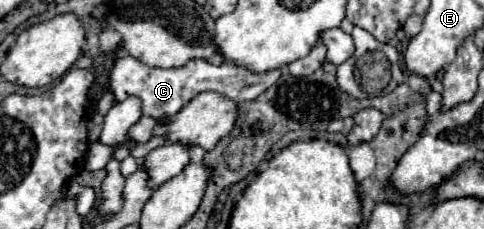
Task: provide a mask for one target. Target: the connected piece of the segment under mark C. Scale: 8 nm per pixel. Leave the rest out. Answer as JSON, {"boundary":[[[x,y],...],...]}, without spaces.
{"boundary":[[[119,57],[111,69],[107,91],[113,93],[115,103],[125,101],[127,97],[137,97],[141,99],[141,111],[143,115],[149,115],[153,119],[161,117],[171,117],[181,109],[181,105],[187,105],[195,95],[203,91],[217,91],[219,95],[231,99],[231,101],[251,101],[257,99],[265,89],[269,89],[275,81],[279,79],[279,71],[269,71],[269,73],[249,73],[245,69],[233,69],[233,65],[223,63],[223,65],[211,65],[205,59],[191,59],[181,67],[173,69],[159,69],[159,67],[149,67],[135,57]]]}

